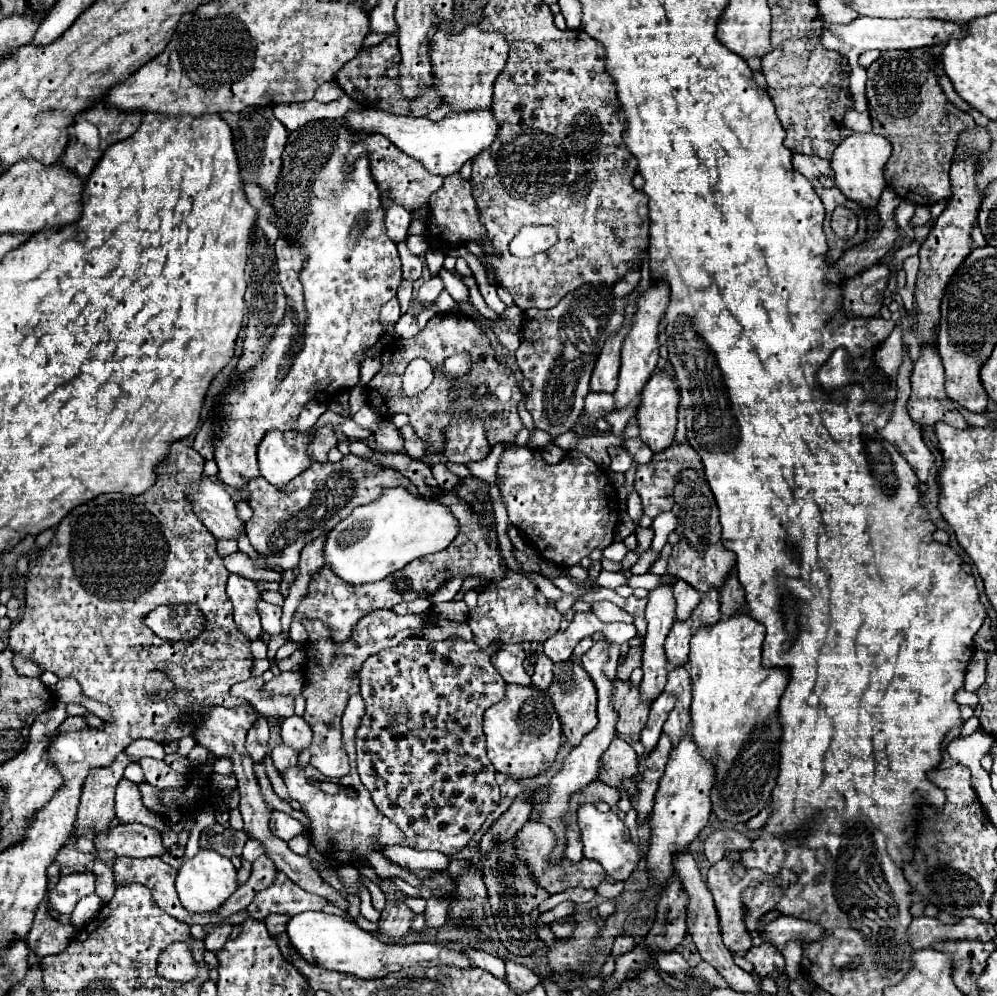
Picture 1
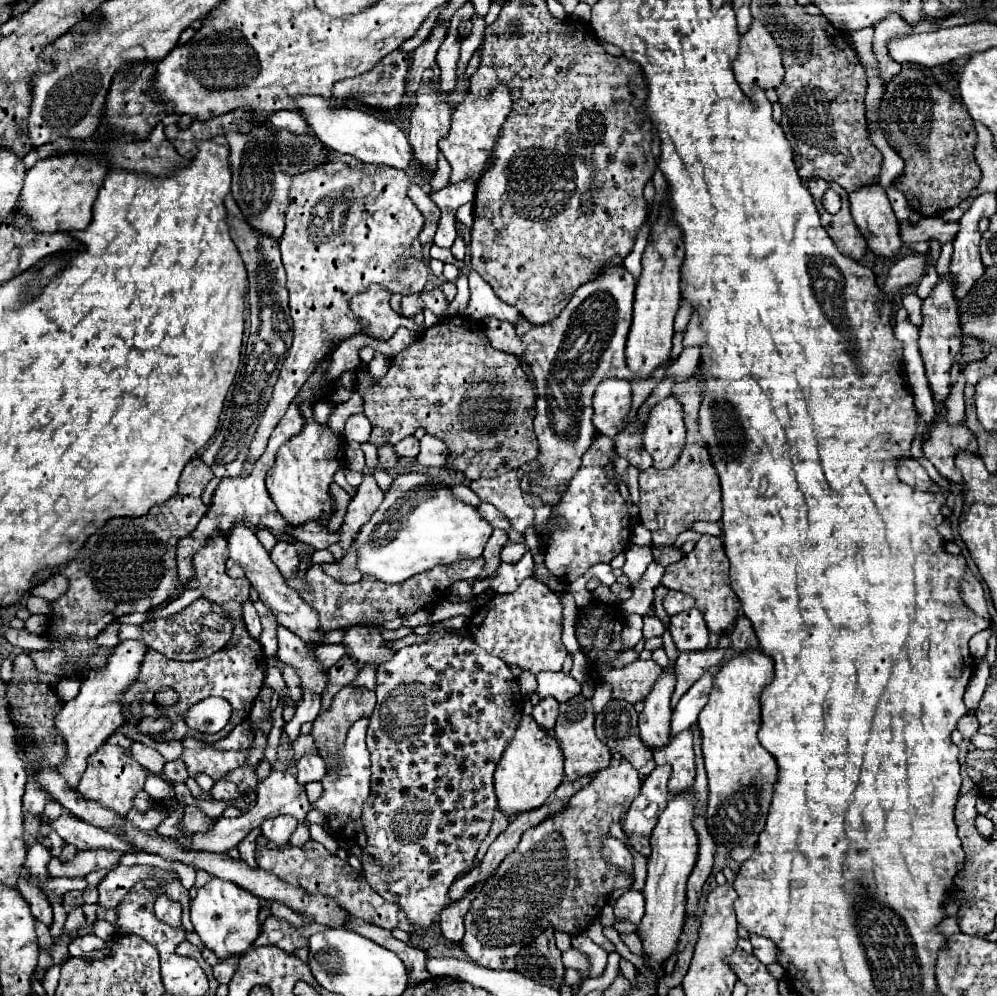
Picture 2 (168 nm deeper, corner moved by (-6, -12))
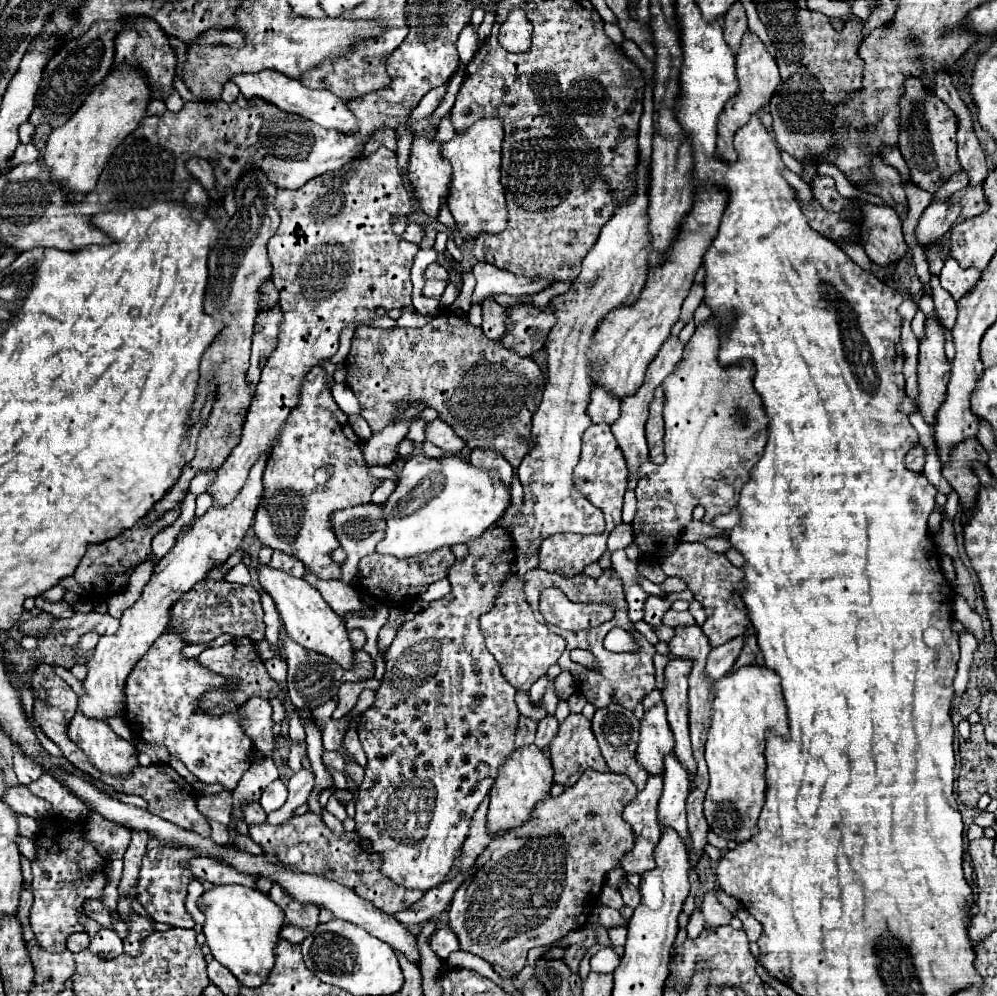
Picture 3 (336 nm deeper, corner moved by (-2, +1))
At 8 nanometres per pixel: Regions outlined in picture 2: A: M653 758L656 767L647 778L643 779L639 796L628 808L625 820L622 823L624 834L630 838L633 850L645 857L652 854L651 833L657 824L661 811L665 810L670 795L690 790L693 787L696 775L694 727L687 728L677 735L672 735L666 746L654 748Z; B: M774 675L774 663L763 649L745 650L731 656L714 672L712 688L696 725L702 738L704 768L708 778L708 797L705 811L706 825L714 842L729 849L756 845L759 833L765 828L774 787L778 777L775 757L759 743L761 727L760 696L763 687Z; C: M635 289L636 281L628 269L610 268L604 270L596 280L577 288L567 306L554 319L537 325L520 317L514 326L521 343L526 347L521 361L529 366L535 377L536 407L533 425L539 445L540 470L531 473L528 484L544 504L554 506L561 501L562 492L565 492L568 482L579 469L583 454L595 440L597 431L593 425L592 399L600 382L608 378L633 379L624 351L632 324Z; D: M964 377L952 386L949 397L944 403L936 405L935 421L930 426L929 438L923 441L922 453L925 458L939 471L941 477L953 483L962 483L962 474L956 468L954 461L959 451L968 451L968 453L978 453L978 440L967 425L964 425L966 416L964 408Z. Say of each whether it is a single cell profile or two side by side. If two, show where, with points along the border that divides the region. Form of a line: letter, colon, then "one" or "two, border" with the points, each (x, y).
A: two, border (656, 765), (666, 763), (671, 767), (667, 783), (670, 794)
B: one
C: one
D: two, border (944, 403), (945, 418), (951, 423), (963, 424)

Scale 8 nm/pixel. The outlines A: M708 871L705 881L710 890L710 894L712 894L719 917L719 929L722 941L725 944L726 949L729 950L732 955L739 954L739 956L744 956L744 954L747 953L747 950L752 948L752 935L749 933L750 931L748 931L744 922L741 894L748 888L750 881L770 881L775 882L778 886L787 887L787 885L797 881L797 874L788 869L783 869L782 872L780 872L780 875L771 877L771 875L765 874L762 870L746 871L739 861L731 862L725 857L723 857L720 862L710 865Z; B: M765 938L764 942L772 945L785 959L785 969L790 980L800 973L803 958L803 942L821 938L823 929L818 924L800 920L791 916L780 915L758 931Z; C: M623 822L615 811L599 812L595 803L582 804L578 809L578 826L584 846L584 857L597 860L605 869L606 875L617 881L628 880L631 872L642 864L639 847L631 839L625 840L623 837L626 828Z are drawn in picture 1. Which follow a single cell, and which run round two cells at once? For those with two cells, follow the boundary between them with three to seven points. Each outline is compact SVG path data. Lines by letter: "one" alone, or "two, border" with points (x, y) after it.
A: one
B: one
C: one

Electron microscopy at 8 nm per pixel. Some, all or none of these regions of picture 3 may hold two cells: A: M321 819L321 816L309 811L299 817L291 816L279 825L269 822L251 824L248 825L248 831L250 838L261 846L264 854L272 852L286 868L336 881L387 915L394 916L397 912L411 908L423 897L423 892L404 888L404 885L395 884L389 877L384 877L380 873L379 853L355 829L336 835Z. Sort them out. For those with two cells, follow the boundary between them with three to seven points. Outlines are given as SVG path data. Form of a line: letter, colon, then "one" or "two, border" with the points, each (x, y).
A: one

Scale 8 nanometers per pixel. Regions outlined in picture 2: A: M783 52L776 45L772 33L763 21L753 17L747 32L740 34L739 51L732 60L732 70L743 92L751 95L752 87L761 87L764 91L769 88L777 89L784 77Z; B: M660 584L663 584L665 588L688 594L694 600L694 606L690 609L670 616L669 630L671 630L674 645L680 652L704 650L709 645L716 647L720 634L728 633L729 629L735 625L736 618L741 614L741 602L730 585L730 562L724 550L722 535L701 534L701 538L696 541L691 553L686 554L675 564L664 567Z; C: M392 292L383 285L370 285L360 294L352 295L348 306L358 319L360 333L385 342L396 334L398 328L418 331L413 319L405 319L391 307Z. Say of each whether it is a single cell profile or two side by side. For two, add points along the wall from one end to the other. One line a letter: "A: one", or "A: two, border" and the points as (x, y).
A: one
B: two, border (694, 604), (702, 613), (708, 630), (708, 642), (710, 644)
C: one

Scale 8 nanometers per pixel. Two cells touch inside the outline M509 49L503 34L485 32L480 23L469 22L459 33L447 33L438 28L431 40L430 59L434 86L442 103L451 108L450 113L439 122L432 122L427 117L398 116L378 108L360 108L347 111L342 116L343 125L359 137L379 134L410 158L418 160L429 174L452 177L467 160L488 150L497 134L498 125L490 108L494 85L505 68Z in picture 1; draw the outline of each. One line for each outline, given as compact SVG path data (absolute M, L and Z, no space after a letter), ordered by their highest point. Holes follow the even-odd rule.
M469 22L459 33L447 33L445 29L438 28L431 40L430 59L434 86L442 103L451 108L450 113L469 113L492 108L494 85L505 68L509 49L503 34L485 32L481 30L480 23Z
M360 108L347 111L342 116L342 122L345 128L359 137L379 134L387 138L398 150L418 160L429 174L437 177L452 177L467 160L488 150L498 130L491 110L449 113L439 122L432 122L427 117L398 116L378 108Z

